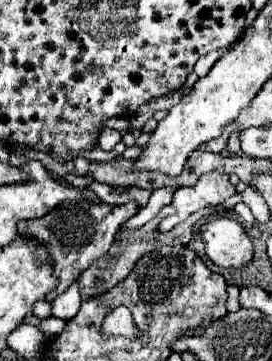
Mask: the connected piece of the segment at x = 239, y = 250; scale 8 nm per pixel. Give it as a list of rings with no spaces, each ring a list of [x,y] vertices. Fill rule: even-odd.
[[[218,218],[200,228],[206,256],[216,266],[246,266],[252,260],[252,242],[244,228],[232,218]]]

